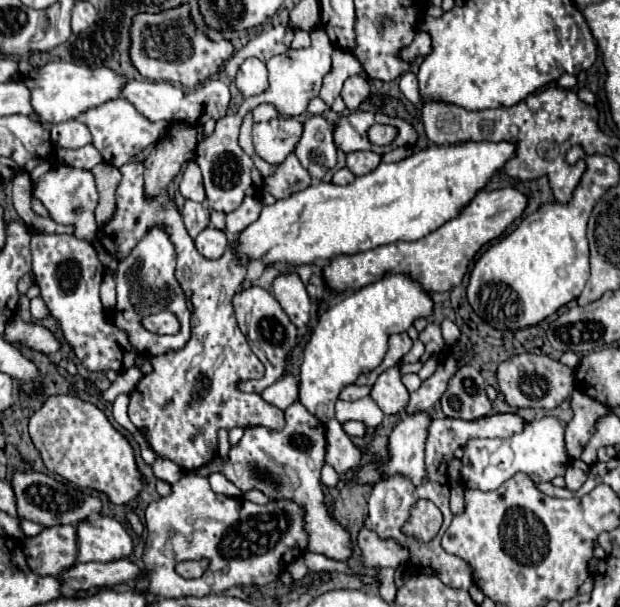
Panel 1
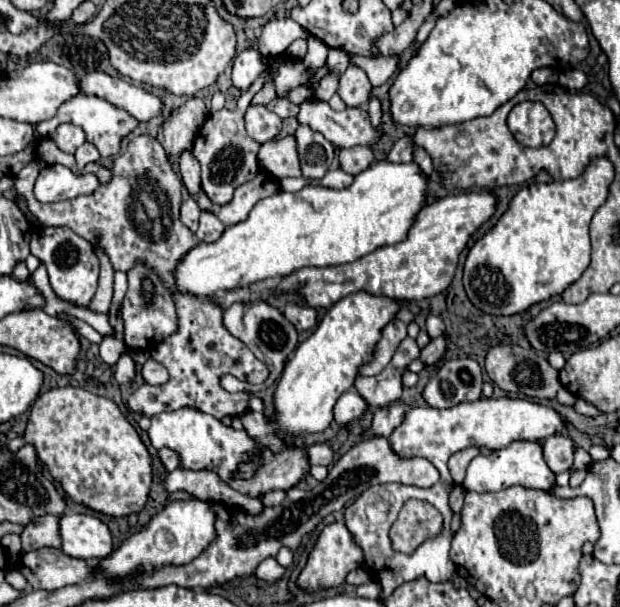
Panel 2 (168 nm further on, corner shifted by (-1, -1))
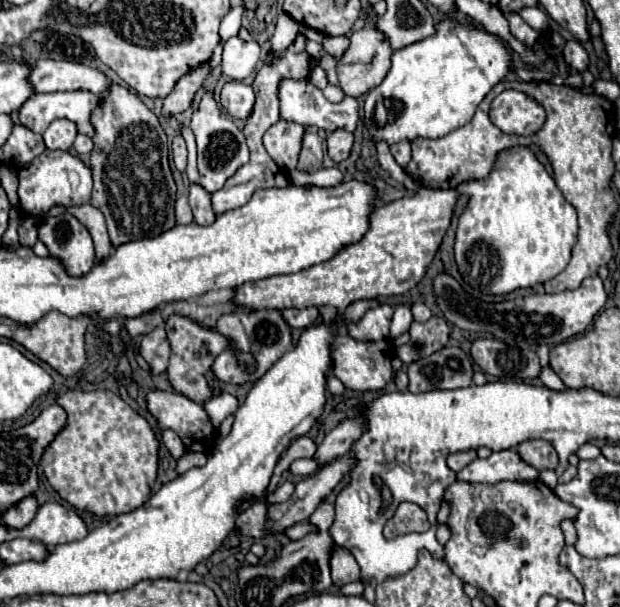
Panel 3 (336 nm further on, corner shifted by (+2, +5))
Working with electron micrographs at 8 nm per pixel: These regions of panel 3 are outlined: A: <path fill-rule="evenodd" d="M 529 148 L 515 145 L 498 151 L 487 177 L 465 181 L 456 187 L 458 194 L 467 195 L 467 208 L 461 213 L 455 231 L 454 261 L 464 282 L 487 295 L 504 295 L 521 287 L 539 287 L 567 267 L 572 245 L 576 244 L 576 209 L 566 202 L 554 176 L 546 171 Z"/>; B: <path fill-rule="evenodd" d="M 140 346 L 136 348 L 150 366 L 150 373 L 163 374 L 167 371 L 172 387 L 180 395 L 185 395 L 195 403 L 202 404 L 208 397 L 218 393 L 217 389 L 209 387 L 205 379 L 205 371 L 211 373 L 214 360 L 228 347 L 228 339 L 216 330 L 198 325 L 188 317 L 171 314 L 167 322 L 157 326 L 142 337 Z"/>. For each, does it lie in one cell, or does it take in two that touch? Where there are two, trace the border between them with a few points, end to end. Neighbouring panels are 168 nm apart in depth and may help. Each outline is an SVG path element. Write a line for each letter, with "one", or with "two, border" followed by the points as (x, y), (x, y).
A: one
B: two, border (163, 325), (169, 344), (167, 370)

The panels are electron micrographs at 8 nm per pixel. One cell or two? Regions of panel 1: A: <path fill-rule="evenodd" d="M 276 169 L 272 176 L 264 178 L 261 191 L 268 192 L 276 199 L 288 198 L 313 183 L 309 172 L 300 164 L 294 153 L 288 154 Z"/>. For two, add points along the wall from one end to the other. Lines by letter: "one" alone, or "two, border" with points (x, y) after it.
A: one

